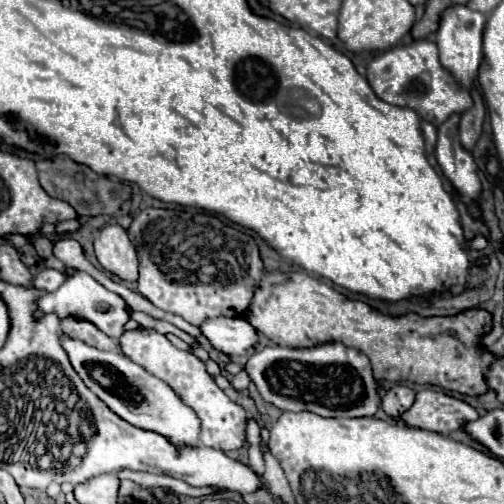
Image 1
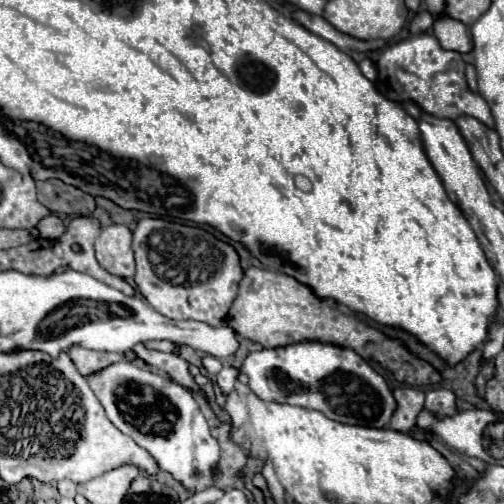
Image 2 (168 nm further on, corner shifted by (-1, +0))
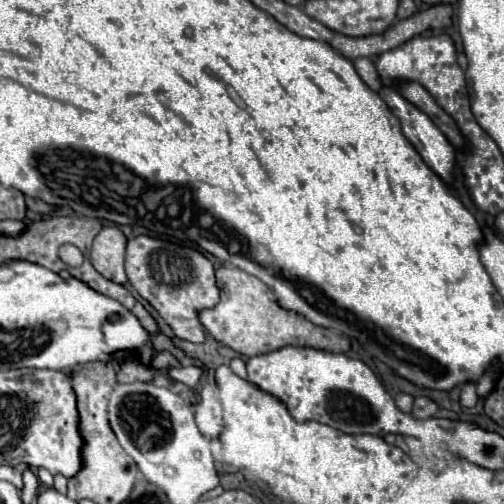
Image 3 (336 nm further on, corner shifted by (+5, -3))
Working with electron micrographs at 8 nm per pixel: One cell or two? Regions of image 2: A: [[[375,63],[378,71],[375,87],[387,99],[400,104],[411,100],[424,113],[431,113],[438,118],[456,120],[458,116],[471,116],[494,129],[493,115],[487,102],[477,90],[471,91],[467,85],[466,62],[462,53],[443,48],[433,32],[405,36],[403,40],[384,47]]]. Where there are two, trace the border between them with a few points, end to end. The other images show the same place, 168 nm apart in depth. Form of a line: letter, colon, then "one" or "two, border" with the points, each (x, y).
A: one

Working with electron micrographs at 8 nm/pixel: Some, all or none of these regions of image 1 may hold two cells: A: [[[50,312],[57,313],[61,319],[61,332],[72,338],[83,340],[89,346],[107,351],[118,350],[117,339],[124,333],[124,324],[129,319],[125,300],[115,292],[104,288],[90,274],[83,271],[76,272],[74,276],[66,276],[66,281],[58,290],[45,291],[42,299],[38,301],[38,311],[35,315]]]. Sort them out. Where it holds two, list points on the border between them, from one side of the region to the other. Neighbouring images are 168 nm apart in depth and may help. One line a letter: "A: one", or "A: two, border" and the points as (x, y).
A: two, border (61, 319), (69, 314), (91, 321), (102, 331), (116, 339)

